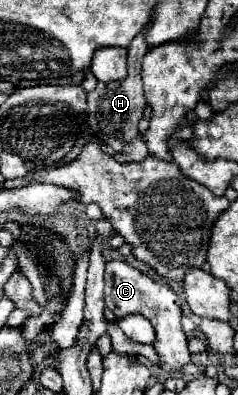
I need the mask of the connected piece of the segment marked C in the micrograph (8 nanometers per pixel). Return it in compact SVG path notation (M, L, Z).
M111 260L105 266L105 306L115 314L123 316L129 312L139 312L143 314L155 328L157 342L153 342L153 348L159 356L159 364L165 372L177 372L185 364L189 364L189 350L187 350L187 336L181 328L181 306L179 306L179 296L165 284L151 280L149 276L143 276L139 270L131 268L125 262Z

